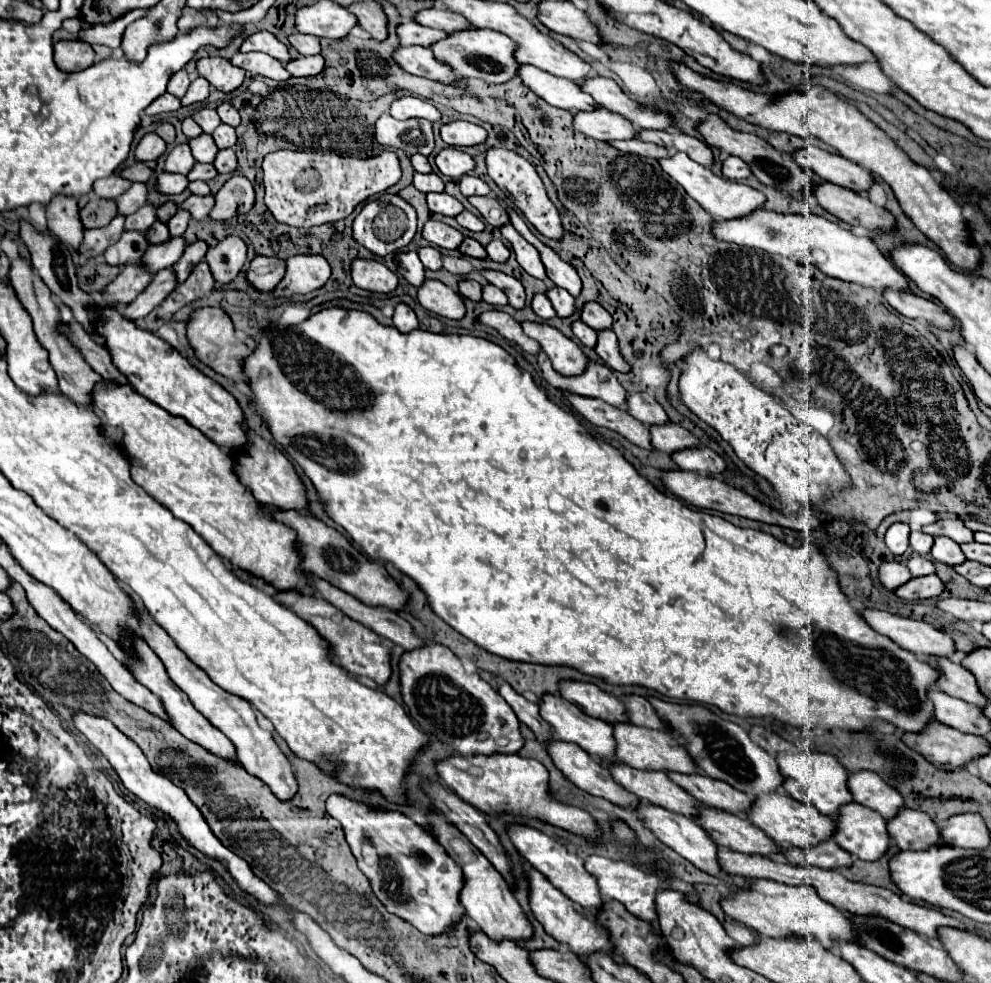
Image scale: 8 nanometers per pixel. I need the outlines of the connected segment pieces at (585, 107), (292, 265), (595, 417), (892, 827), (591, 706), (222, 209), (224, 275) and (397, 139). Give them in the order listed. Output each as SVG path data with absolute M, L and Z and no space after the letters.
M520 65L518 75L522 77L522 81L526 81L526 87L530 87L540 99L544 99L554 107L568 109L574 113L598 109L598 103L572 81L534 69L532 65Z
M296 255L286 261L286 275L276 285L274 297L288 299L320 289L330 277L330 265L320 255Z
M564 393L572 407L582 413L590 423L598 425L598 427L606 427L612 429L616 433L620 433L622 437L626 437L630 443L642 447L642 449L652 449L650 443L650 431L646 425L642 425L638 419L634 419L628 411L618 409L614 405L608 405L600 399L590 399L590 397L578 397L572 393Z
M908 807L890 819L888 833L902 851L924 851L940 843L938 825L926 813Z
M562 681L560 683L560 695L566 701L572 701L574 705L578 705L578 709L582 709L582 713L586 713L594 719L602 719L610 725L628 721L624 703L620 699L616 699L614 695L600 691L592 683Z
M234 175L224 187L214 195L216 203L210 211L210 219L226 221L240 213L248 213L254 205L254 189L250 187L250 181L244 175Z
M226 237L206 253L206 263L220 285L228 285L246 263L246 245L240 237Z
M384 113L376 121L376 141L380 145L392 145L408 155L422 153L430 155L434 151L434 135L432 135L432 123L422 119L410 119L410 121L398 121Z

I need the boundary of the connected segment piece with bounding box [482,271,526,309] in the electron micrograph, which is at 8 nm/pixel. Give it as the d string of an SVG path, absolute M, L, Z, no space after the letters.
M482 271L482 275L496 287L500 287L502 291L506 291L508 295L508 301L514 309L524 309L524 303L526 303L526 293L524 293L524 287L518 279L510 277L510 275L504 275L500 271Z

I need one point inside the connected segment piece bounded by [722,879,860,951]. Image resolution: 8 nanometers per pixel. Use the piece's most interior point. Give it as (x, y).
(774, 910)

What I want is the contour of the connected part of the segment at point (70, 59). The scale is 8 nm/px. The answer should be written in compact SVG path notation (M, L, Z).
M58 41L54 43L54 61L60 71L74 73L94 63L94 51L86 41Z

